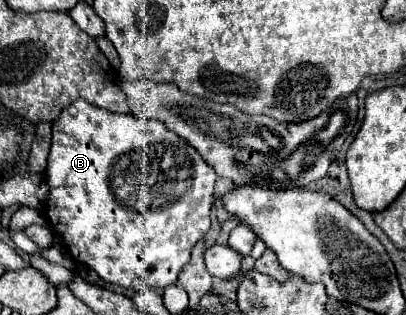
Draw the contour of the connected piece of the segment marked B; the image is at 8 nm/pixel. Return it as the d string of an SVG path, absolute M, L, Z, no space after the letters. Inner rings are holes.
M84 100L72 102L72 106L64 108L62 114L52 122L52 148L48 154L48 166L44 172L44 180L48 184L48 196L40 206L40 212L44 214L48 226L56 232L62 248L76 260L86 264L90 270L94 270L102 280L122 286L126 290L144 290L144 288L166 288L178 280L180 270L188 264L192 248L196 242L204 240L206 232L210 230L210 210L214 202L214 182L216 172L202 160L202 156L178 134L164 128L158 120L140 120L132 114L112 114L106 110L100 110L98 106L90 106Z

